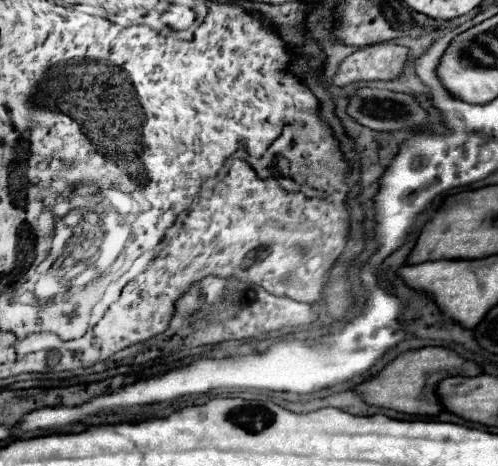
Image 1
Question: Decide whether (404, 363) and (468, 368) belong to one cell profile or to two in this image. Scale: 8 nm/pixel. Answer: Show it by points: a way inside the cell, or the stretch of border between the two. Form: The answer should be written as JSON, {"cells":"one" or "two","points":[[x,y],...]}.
{"cells":"one","points":[[435,365]]}

